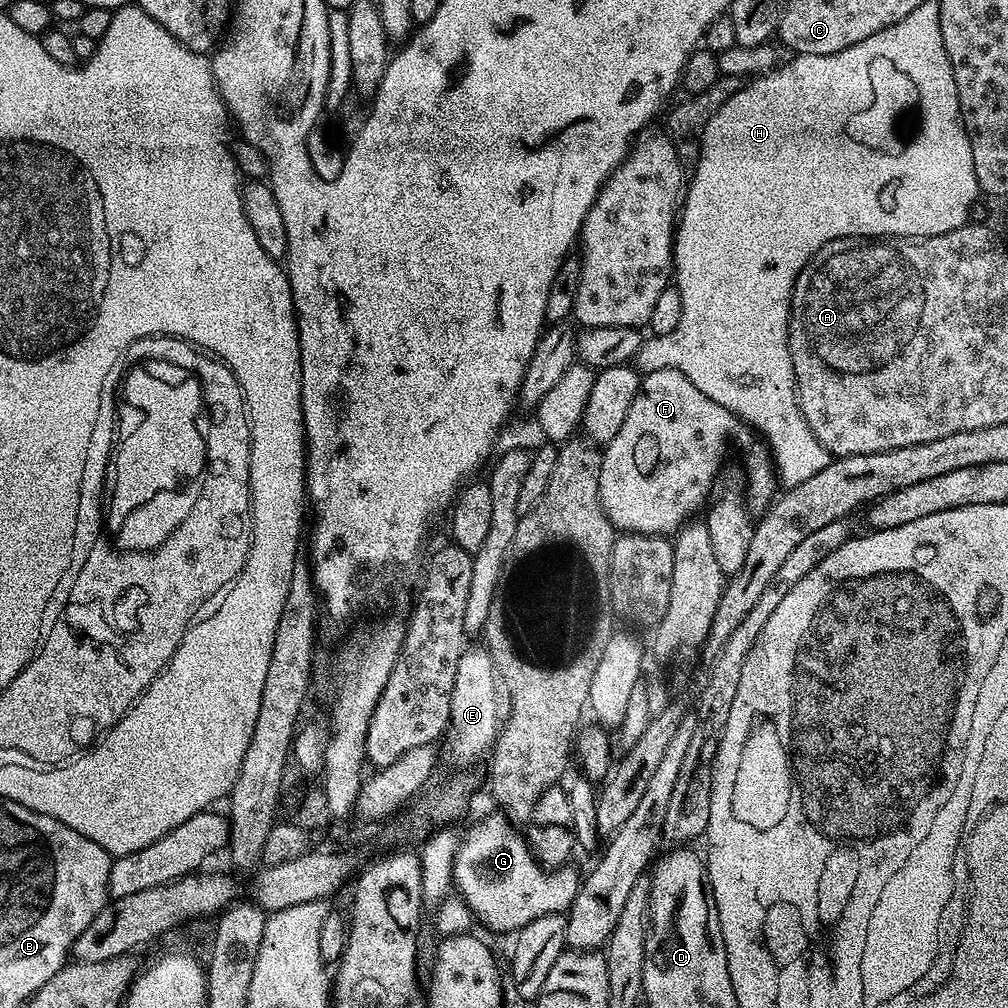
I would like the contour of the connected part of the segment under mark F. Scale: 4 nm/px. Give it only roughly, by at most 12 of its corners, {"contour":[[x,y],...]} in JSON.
{"contour":[[684,372],[640,381],[600,458],[613,529],[665,538],[744,455],[746,503],[778,487],[767,443]]}

